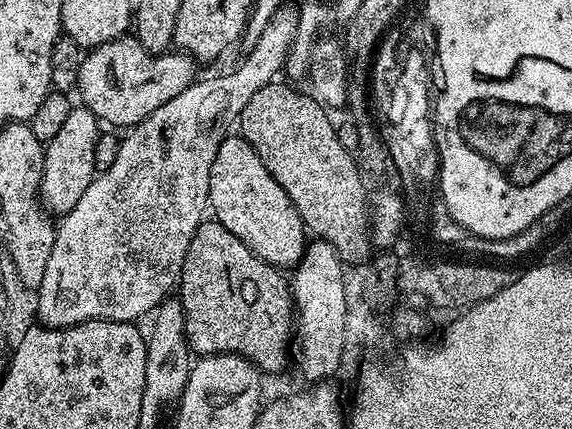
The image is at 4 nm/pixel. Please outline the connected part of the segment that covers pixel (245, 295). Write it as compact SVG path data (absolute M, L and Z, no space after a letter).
M216 219L202 221L187 248L179 280L179 300L185 313L185 335L190 350L197 355L237 353L253 362L262 374L283 372L285 364L291 361L295 318L293 290L285 276L277 266L255 256Z

